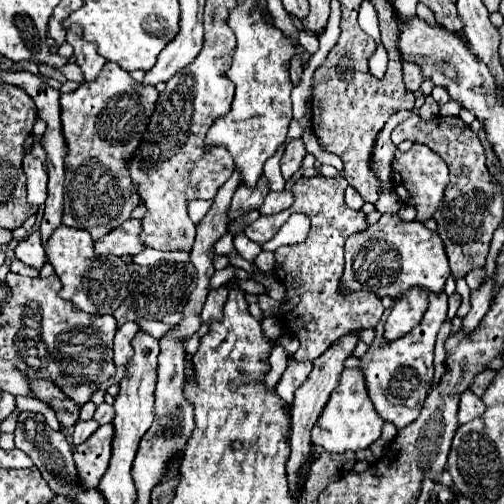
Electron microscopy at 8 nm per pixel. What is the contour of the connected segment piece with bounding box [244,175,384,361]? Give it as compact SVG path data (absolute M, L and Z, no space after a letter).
M342 175L336 177L302 177L294 183L294 205L278 215L264 217L260 215L254 223L250 223L244 233L250 241L256 241L258 245L264 245L270 241L278 229L288 221L288 217L296 211L306 213L312 221L308 239L298 245L280 247L276 251L276 267L274 273L280 283L286 285L288 297L298 295L300 303L294 307L290 315L284 317L284 327L292 331L300 339L300 349L292 355L298 361L304 359L316 359L320 357L334 341L344 337L346 333L354 329L374 329L380 321L384 307L380 299L374 293L350 293L346 289L346 295L342 293L340 279L344 271L344 243L348 235L360 233L368 227L366 215L362 211L352 211L344 203L344 191L348 187L348 181Z

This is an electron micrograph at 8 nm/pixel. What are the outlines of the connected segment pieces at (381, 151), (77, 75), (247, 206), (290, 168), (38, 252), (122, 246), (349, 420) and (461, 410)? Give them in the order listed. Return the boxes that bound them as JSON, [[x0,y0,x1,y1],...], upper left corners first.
[[370,110,411,189],[60,63,86,83],[228,175,270,219],[282,139,306,181],[14,231,46,269],[94,219,144,257],[312,369,384,453],[458,391,486,425]]

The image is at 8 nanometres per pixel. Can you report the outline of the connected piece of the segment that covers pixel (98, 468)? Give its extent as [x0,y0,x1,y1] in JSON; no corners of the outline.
[72,425,114,489]

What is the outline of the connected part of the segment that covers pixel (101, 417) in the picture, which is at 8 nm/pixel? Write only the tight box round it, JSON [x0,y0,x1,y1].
[94,403,114,423]

